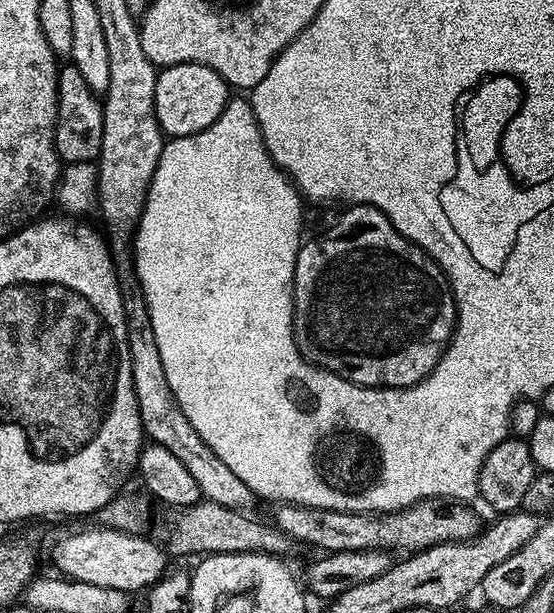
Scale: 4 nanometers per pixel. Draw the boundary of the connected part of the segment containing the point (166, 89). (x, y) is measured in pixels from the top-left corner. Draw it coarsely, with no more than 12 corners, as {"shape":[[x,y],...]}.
{"shape":[[204,64],[158,70],[163,135],[208,128],[224,112],[226,82]]}

